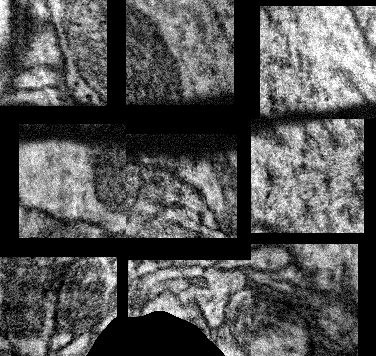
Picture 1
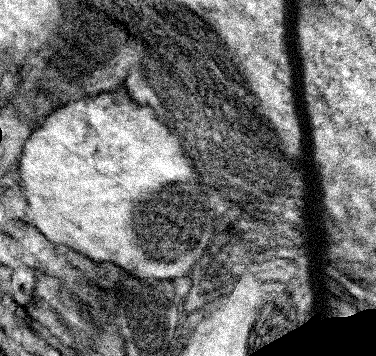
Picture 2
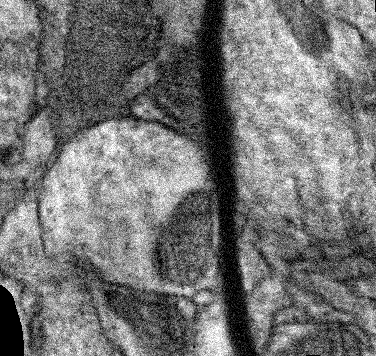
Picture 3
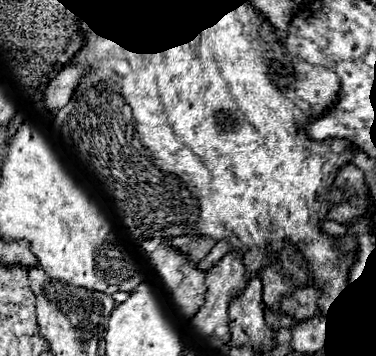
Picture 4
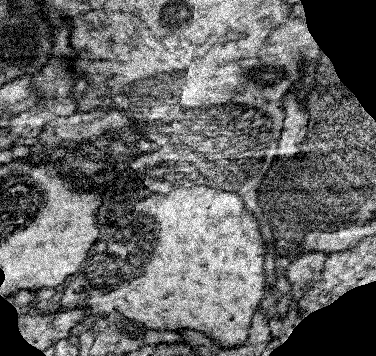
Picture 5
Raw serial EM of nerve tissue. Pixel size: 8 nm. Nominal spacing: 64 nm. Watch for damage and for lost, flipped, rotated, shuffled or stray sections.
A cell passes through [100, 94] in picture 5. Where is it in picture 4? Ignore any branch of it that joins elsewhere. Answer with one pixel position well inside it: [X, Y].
[196, 246]

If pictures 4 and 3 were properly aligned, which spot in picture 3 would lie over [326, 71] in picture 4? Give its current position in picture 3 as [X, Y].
[347, 28]

